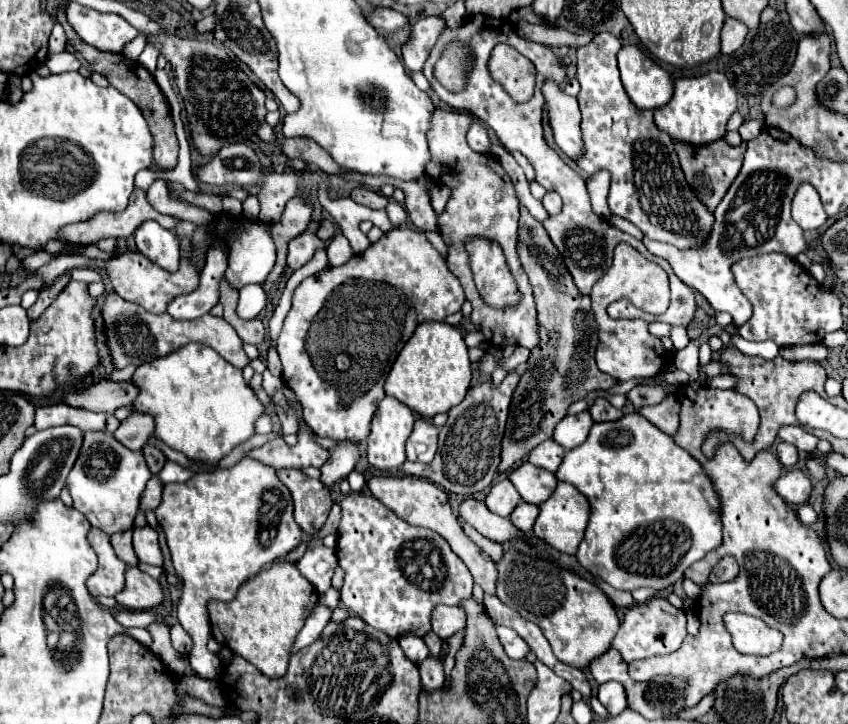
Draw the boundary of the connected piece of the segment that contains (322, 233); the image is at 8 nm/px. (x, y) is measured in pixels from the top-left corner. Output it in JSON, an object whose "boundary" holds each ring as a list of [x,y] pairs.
{"boundary":[[[324,219],[318,227],[318,237],[320,237],[322,241],[330,241],[330,239],[335,236],[336,228],[337,226],[332,220]]]}

